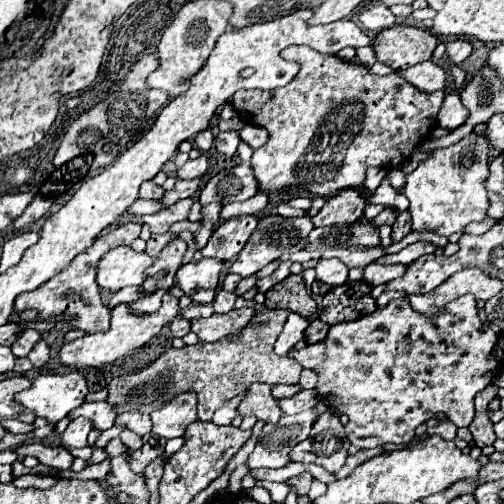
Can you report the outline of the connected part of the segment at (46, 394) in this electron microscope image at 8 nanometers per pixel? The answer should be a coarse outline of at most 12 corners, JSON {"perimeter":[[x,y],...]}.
{"perimeter":[[79,372],[41,374],[15,402],[57,424],[85,402]]}

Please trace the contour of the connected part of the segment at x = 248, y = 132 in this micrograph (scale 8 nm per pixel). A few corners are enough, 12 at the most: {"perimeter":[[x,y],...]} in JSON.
{"perimeter":[[245,124],[241,140],[257,150],[267,140],[267,130]]}

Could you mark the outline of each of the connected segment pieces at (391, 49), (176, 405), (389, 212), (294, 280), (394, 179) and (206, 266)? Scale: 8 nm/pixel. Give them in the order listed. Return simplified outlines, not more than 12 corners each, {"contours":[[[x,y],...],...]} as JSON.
{"contours":[[[413,26],[381,30],[377,62],[407,70],[429,60],[437,36]],[[183,392],[151,414],[153,434],[183,436],[197,420],[195,392]],[[385,206],[369,224],[381,228],[397,220],[397,208]],[[299,274],[265,292],[267,308],[299,316],[317,310]],[[401,169],[387,171],[386,177],[396,190],[405,186],[406,176]],[[219,258],[191,260],[177,270],[177,286],[197,304],[215,298]]]}

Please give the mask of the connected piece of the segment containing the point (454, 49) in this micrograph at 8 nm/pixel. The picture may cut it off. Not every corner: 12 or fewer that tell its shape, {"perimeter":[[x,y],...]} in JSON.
{"perimeter":[[449,40],[447,56],[461,64],[473,46],[467,40]]}

